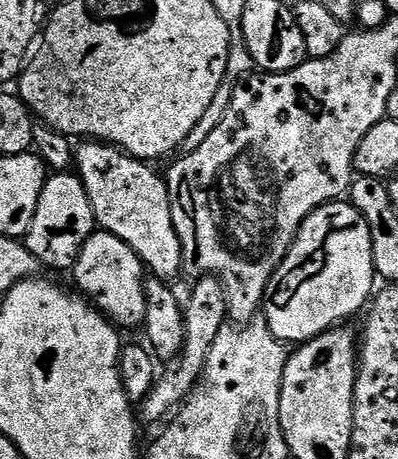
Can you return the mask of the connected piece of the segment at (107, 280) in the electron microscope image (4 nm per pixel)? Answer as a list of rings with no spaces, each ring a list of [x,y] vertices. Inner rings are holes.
[[[103,230],[93,232],[86,246],[82,246],[82,254],[78,254],[70,276],[76,279],[77,286],[81,288],[79,291],[119,329],[143,329],[146,318],[146,269],[138,254],[134,254],[122,238],[114,238],[114,234]]]

